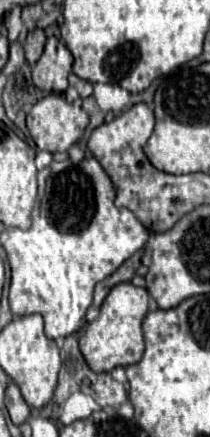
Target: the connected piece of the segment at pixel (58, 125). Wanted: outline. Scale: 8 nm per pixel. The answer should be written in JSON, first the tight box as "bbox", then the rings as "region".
{"bbox":[26,94,88,152],"region":[[[48,94],[26,116],[30,136],[38,150],[68,152],[88,126],[88,114],[60,94]]]}

